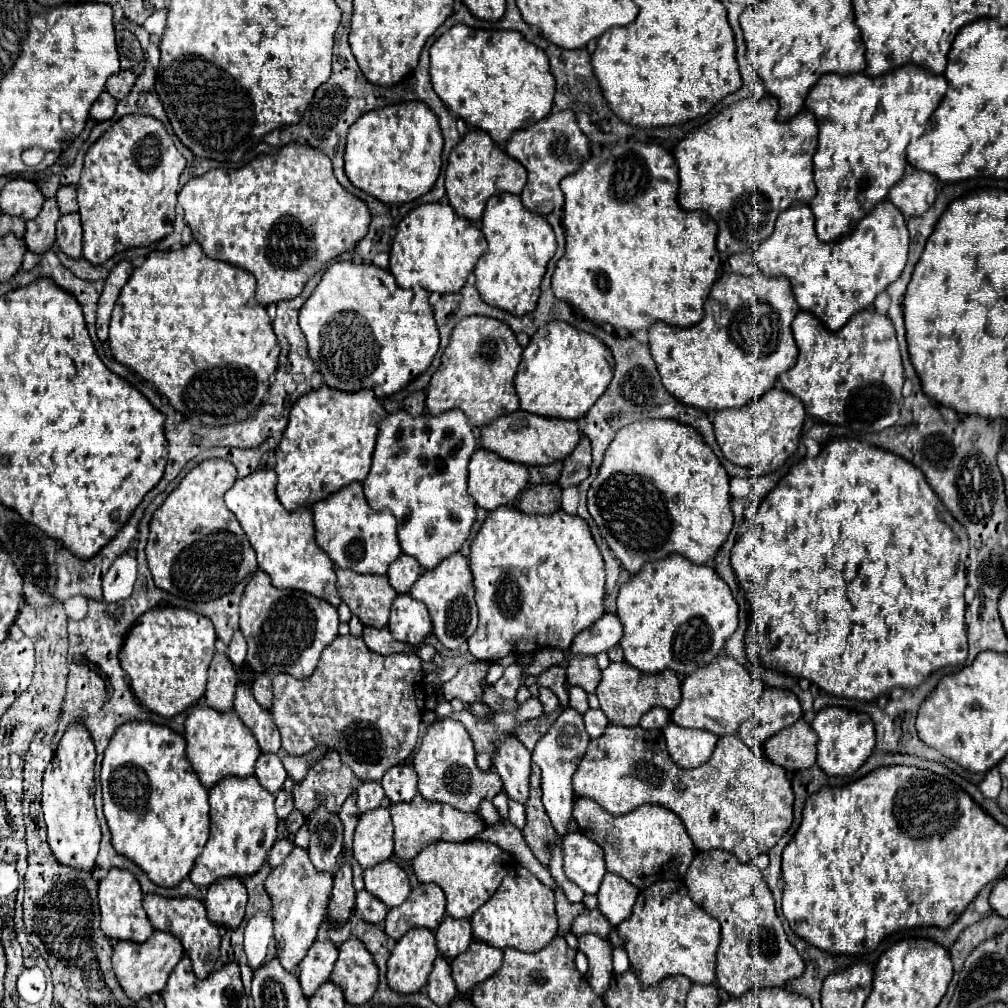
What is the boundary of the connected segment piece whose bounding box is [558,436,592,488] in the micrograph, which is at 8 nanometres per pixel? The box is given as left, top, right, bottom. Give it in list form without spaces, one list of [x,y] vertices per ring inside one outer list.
[[[582,436],[580,444],[576,450],[564,460],[564,470],[560,474],[558,486],[568,488],[568,486],[578,486],[584,478],[590,474],[590,464],[592,464],[592,450],[588,444],[588,438]]]

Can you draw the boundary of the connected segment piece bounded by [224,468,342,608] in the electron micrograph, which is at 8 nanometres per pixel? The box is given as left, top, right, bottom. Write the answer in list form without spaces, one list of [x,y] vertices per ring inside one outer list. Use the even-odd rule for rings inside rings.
[[[260,468],[246,478],[234,482],[234,486],[224,496],[226,506],[234,512],[240,526],[246,532],[252,548],[258,556],[258,568],[264,570],[276,588],[302,590],[316,598],[326,600],[334,608],[340,606],[340,596],[336,590],[336,572],[332,560],[320,552],[314,540],[314,520],[308,508],[296,512],[284,510],[276,496],[276,472],[270,468]]]

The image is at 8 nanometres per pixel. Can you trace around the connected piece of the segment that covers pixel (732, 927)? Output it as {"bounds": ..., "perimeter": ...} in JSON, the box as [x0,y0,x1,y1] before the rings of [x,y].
{"bounds":[684,848,806,996],"perimeter":[[[720,848],[698,852],[684,882],[692,900],[722,924],[716,976],[718,986],[730,996],[742,996],[762,988],[778,988],[804,974],[806,964],[786,938],[784,926],[774,910],[772,892],[750,862],[740,862],[734,854]]]}

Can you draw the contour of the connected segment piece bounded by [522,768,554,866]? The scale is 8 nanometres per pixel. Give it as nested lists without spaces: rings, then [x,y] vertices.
[[[532,768],[530,776],[530,800],[526,804],[526,826],[522,828],[524,842],[530,846],[542,866],[548,866],[550,844],[554,842],[552,822],[546,816],[540,792],[540,768]]]

